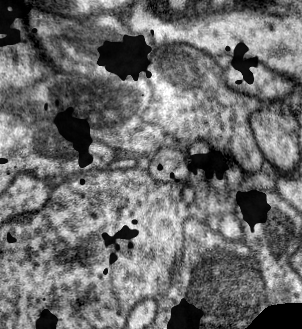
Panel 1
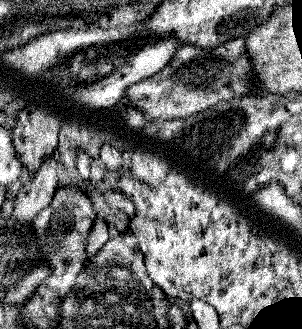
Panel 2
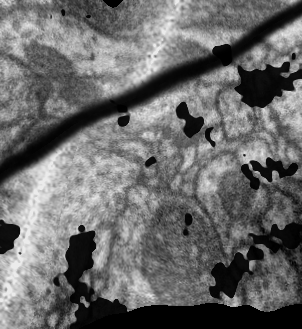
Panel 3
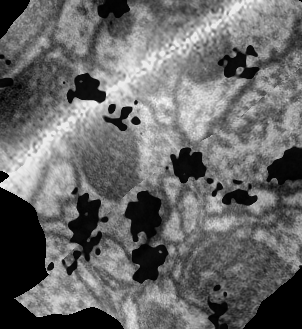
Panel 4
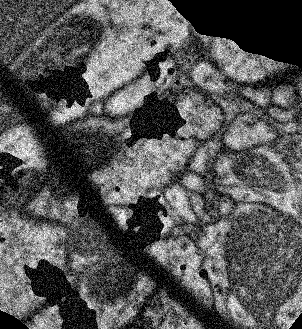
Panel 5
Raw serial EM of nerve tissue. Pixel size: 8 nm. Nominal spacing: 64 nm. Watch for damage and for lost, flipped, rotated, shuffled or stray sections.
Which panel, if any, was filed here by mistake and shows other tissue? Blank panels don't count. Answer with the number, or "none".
none

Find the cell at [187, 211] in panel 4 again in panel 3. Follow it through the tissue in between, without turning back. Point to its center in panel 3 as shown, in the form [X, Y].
[139, 149]

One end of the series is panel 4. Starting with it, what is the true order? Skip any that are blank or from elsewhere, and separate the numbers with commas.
4, 3, 5, 1, 2

